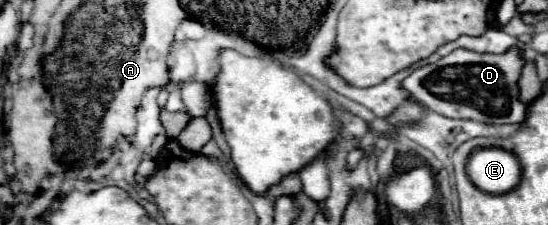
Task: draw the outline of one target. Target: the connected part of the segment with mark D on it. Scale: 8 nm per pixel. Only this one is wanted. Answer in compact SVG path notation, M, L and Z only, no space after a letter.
M511 47L501 55L455 49L437 63L415 69L405 79L405 89L413 95L413 99L445 117L471 119L489 125L523 123L529 109L529 105L519 99L519 77L525 63L527 61L519 47Z

